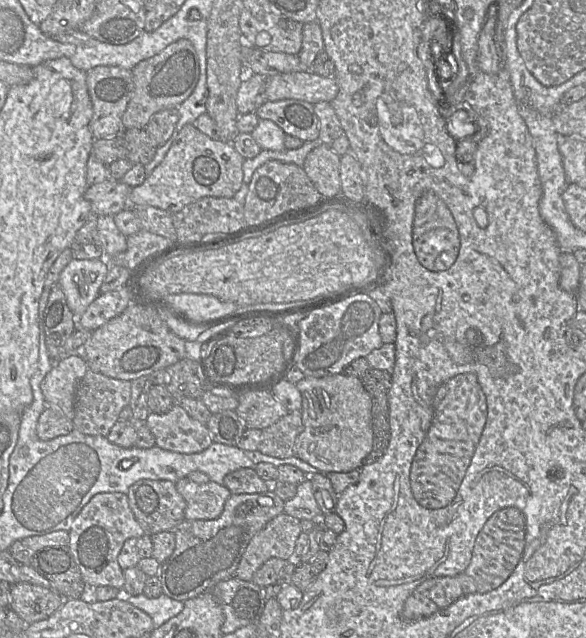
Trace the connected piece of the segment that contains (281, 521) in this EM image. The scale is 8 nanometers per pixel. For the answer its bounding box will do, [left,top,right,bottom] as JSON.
[234,513,301,581]

